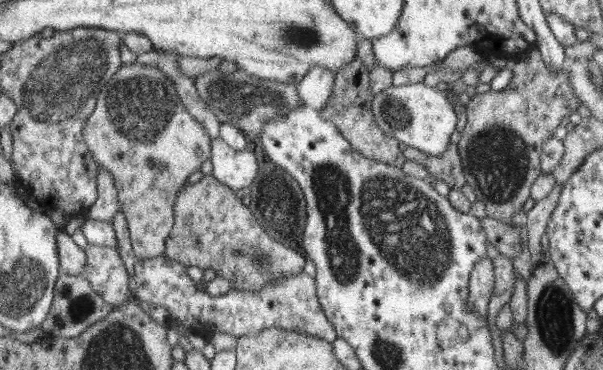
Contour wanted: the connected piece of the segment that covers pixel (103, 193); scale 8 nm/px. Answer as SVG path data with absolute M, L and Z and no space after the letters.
M99 167L98 189L99 199L92 205L92 208L88 209L85 218L113 224L114 216L120 212L120 208L112 173L106 167Z

